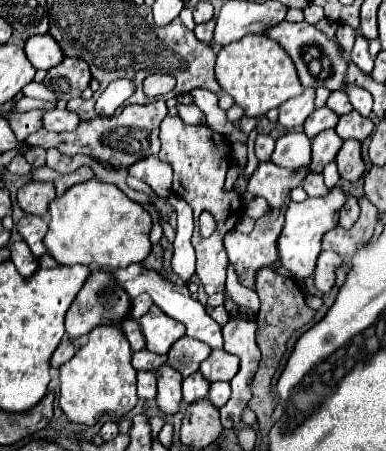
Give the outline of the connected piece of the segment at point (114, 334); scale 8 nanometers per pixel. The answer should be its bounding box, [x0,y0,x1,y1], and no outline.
[60,325,137,425]

